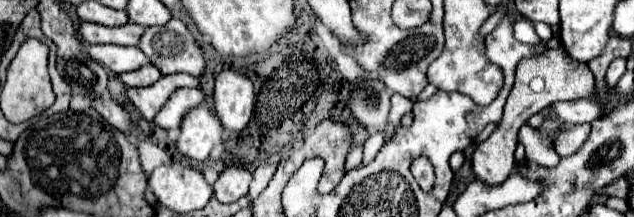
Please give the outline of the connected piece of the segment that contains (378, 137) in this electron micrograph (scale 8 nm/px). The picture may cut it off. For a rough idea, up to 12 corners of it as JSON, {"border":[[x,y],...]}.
{"border":[[380,132],[364,143],[361,165],[370,163],[383,145]]}

